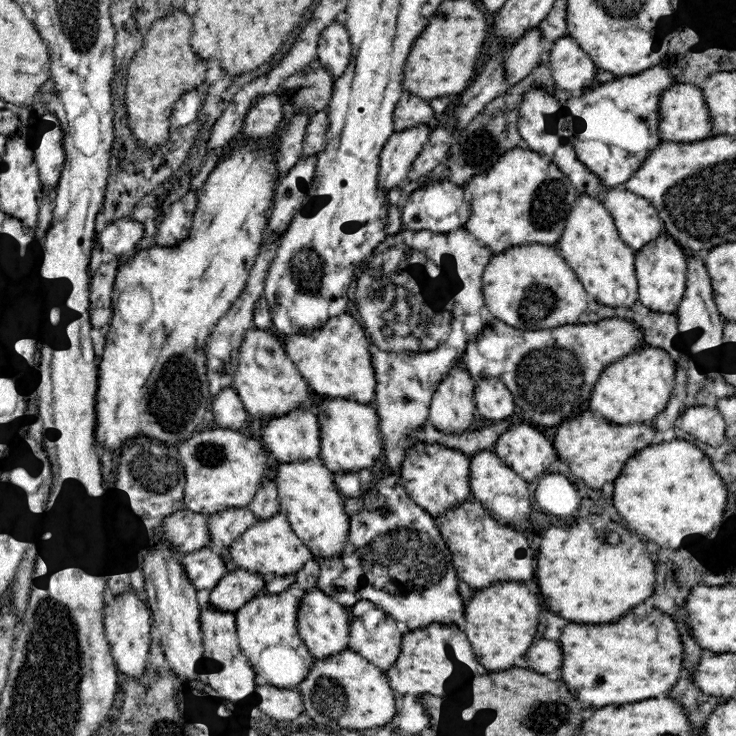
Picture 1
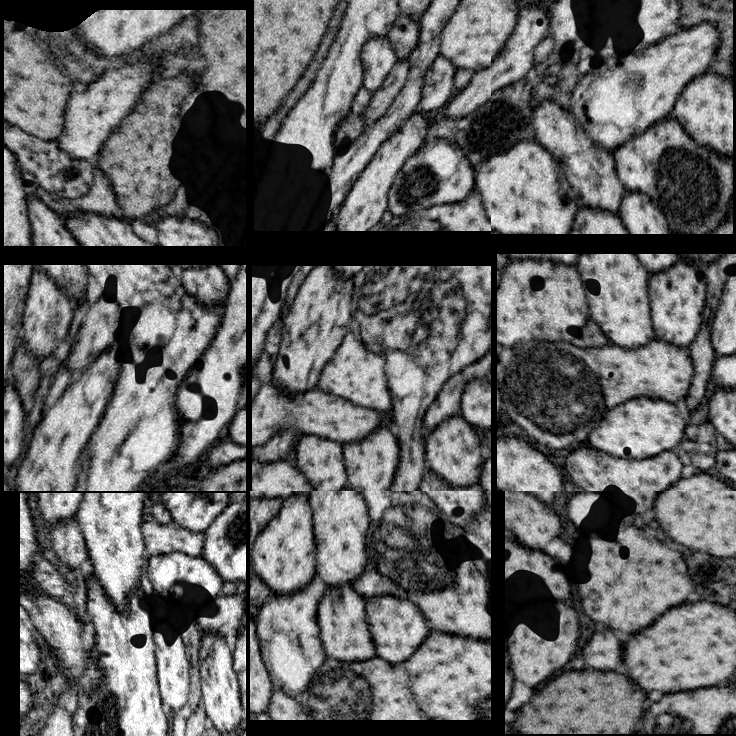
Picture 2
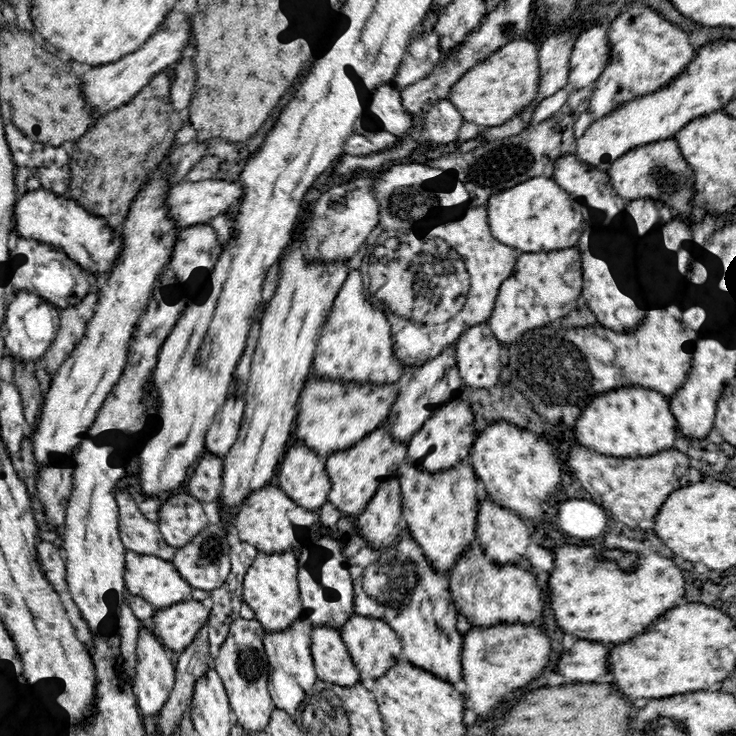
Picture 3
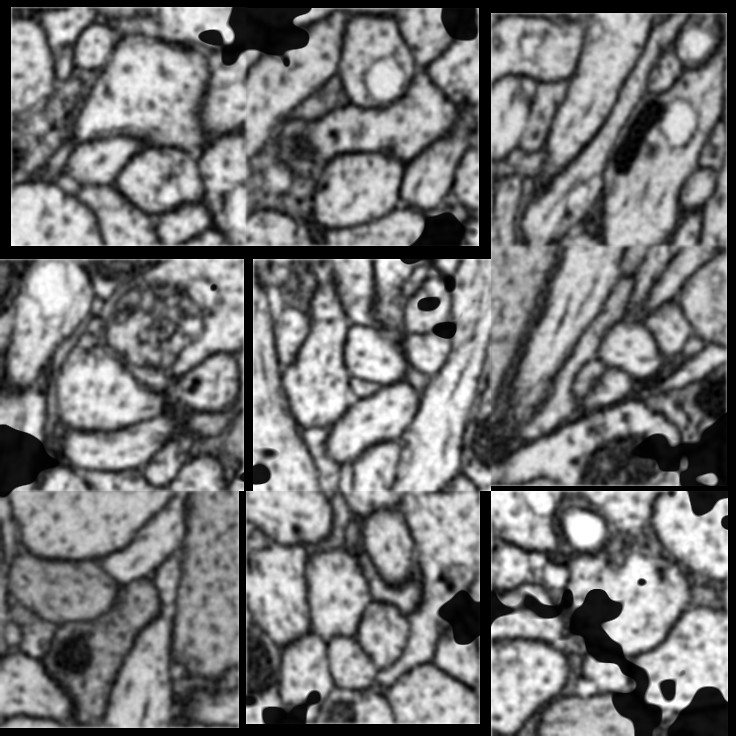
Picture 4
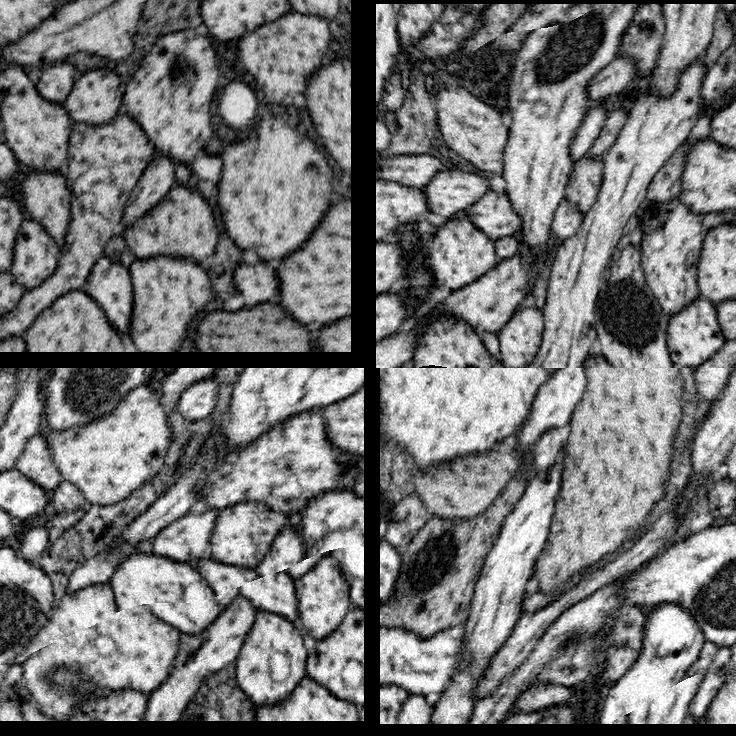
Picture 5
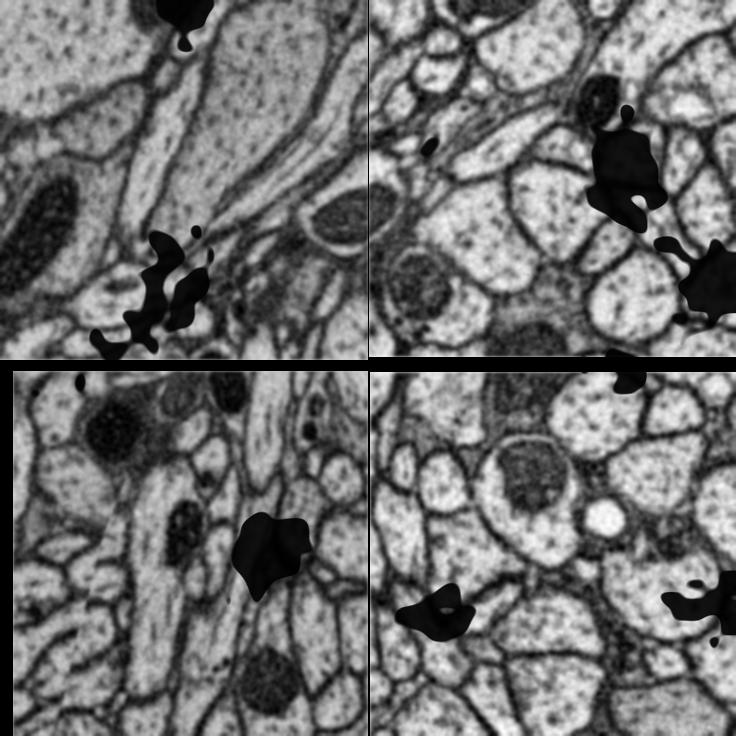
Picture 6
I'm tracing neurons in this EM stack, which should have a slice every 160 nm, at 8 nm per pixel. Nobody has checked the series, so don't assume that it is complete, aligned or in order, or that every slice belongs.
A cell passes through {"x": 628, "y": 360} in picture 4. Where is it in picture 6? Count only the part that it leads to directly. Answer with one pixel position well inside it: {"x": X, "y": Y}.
{"x": 434, "y": 75}

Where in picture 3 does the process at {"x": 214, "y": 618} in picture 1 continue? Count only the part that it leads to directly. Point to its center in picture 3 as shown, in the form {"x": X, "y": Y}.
{"x": 243, "y": 665}

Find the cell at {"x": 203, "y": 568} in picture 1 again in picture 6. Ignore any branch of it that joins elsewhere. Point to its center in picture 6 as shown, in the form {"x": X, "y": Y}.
{"x": 18, "y": 651}

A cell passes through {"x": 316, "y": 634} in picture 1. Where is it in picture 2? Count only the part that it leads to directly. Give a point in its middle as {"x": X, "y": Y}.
{"x": 342, "y": 619}

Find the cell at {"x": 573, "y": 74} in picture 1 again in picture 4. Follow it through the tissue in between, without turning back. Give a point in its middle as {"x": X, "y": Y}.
{"x": 96, "y": 44}

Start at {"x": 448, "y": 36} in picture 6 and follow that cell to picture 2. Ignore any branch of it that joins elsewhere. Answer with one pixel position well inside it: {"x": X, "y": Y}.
{"x": 438, "y": 83}

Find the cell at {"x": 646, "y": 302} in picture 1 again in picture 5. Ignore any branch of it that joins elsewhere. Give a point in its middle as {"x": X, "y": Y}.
{"x": 323, "y": 599}

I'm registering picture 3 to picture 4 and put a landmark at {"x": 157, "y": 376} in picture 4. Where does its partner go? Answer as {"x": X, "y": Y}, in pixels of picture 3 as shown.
{"x": 416, "y": 328}

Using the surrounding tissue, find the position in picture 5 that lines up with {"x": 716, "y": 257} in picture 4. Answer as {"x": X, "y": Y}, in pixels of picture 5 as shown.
{"x": 84, "y": 399}

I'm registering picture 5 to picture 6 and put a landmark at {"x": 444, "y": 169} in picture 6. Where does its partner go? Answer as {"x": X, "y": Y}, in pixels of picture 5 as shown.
{"x": 63, "y": 583}

